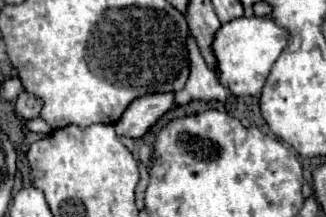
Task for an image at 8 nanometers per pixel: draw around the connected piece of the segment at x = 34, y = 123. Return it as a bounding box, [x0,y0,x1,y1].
[25,117,52,135]

